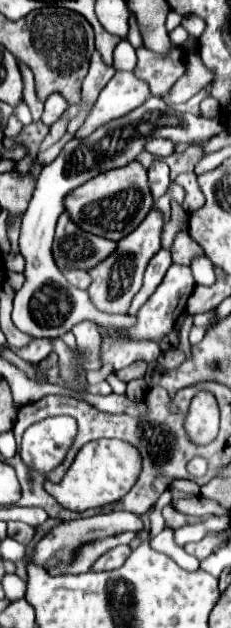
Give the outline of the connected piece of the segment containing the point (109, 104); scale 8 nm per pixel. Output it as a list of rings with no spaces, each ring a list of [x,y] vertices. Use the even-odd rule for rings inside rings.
[[[117,71],[113,79],[105,85],[105,89],[99,93],[93,111],[77,129],[75,137],[83,139],[83,135],[89,135],[91,131],[95,131],[95,127],[111,119],[119,119],[119,115],[127,115],[127,111],[139,107],[139,103],[143,103],[147,95],[151,95],[147,83],[135,79],[135,75],[129,71]]]

